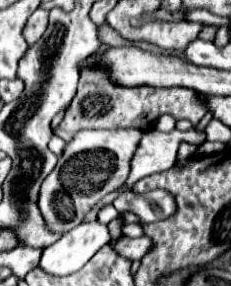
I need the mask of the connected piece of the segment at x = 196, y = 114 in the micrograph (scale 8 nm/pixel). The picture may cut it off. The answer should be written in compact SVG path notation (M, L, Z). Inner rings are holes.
M81 71L77 95L65 111L65 119L53 129L53 133L63 141L71 141L81 129L135 127L149 131L149 125L153 125L163 113L173 115L177 121L189 119L191 123L199 123L207 111L197 103L197 91L189 91L189 87L117 87L115 83L109 83L101 71Z

